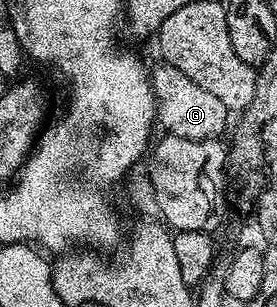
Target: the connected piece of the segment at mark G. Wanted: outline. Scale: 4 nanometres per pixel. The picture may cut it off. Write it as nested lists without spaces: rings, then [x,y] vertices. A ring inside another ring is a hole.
[[[158,62],[150,72],[150,85],[154,91],[157,123],[161,127],[163,124],[169,135],[189,140],[213,140],[223,135],[221,132],[225,130],[228,119],[224,102],[219,102],[213,94],[208,94],[204,86],[196,86],[196,82],[176,70],[176,66]]]

